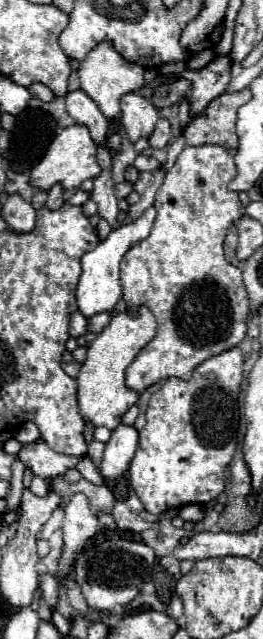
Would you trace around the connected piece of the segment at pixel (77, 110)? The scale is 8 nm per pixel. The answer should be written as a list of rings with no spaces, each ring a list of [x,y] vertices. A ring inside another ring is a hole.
[[[74,90],[66,94],[66,110],[76,120],[76,124],[88,126],[92,138],[102,144],[108,132],[108,120],[102,116],[94,100],[84,90]]]

